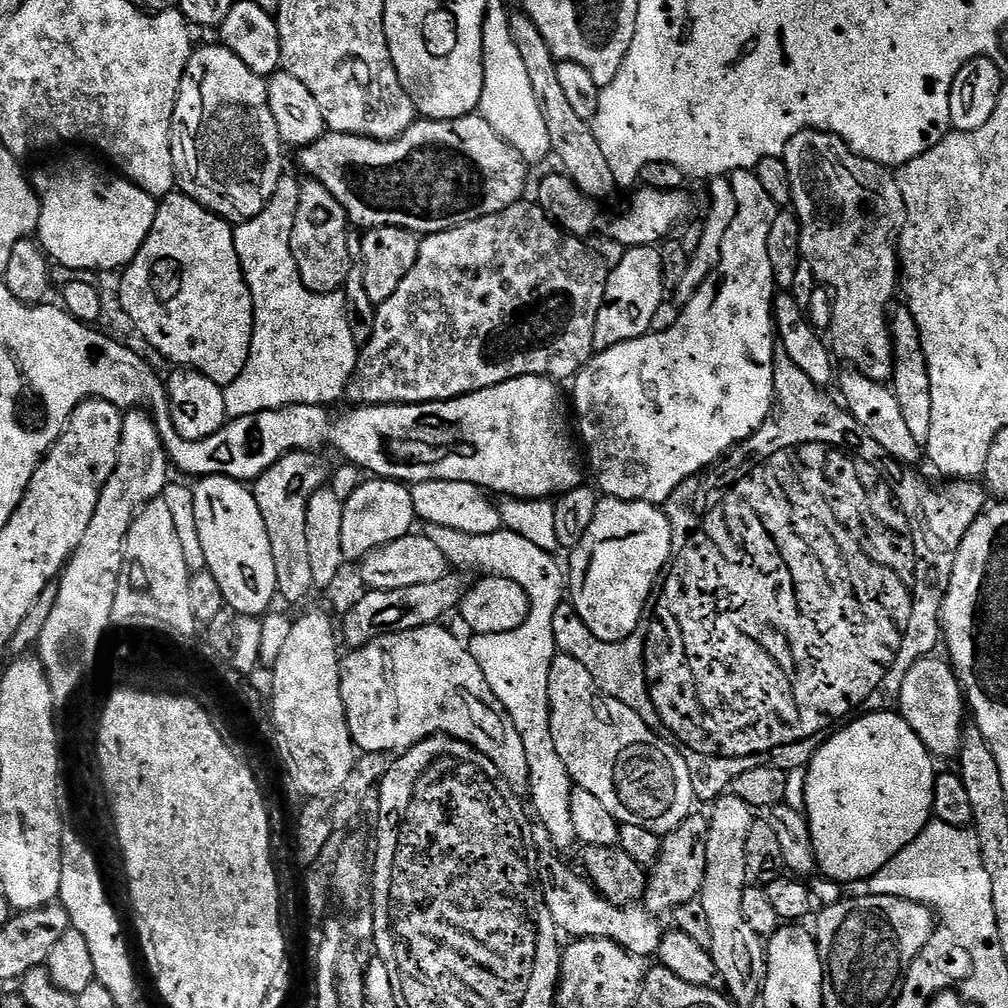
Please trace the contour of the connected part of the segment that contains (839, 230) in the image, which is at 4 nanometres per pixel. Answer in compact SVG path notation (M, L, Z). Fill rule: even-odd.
M808 128L804 132L794 134L786 146L782 159L785 162L786 170L789 171L790 186L792 187L792 201L794 211L800 217L800 254L807 271L816 278L817 285L823 286L832 293L832 305L834 306L834 318L830 329L830 348L837 357L845 360L845 365L851 366L855 371L863 374L871 380L888 382L892 379L892 337L890 335L890 307L888 303L892 295L898 292L898 241L900 233L906 223L904 215L904 199L902 190L898 186L895 175L889 169L883 168L872 160L862 158L842 142L840 136L833 132L820 132L817 128Z

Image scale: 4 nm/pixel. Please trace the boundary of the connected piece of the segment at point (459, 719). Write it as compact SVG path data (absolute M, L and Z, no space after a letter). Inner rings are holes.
M431 624L418 630L379 636L366 646L349 651L340 662L340 689L342 706L346 706L346 722L361 753L396 754L432 736L452 736L486 754L517 794L529 791L530 765L526 762L522 734L518 734L514 718L510 718L494 690L490 690L490 682L486 682L486 674L482 674L478 662L469 654L467 643L447 632L444 626Z

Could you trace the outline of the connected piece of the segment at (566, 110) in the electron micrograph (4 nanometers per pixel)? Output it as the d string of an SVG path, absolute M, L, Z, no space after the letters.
M523 14L509 15L510 38L514 38L514 46L518 46L518 55L526 65L526 75L530 78L530 87L534 90L534 98L540 107L542 118L546 122L548 142L554 156L564 163L563 175L569 176L581 192L589 198L596 196L612 196L618 192L614 178L614 170L606 158L602 146L598 146L595 127L589 121L578 118L578 113L570 106L566 93L558 79L557 59L546 46L546 38L542 38L542 30L534 26L530 17Z

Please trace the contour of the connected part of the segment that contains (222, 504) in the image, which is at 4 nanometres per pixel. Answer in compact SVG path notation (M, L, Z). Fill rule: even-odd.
M206 476L195 481L192 493L194 494L194 522L198 530L200 549L204 555L204 567L213 576L214 581L218 582L225 605L232 609L237 617L263 617L273 607L272 599L275 601L278 593L276 591L276 575L274 574L274 550L270 550L270 534L266 534L266 522L262 522L262 510L258 510L255 491L251 487L245 486L241 481L230 479L229 476Z

